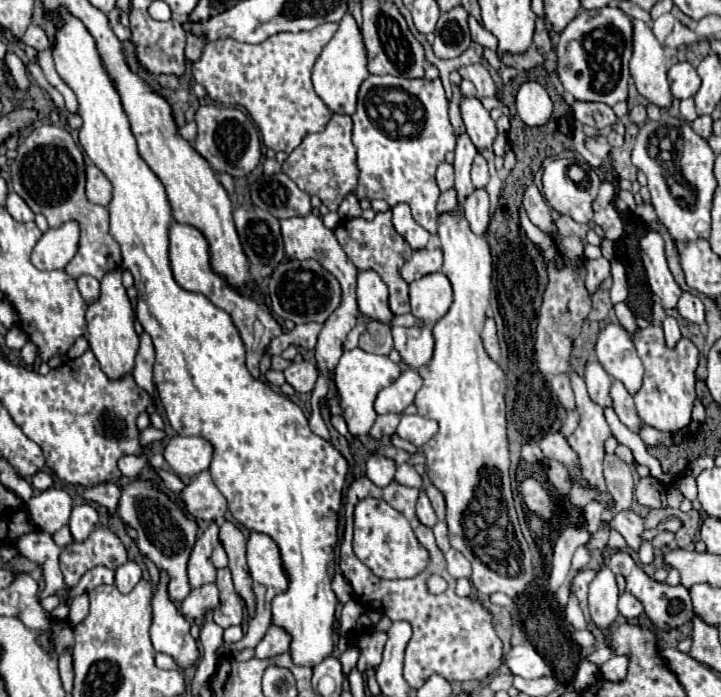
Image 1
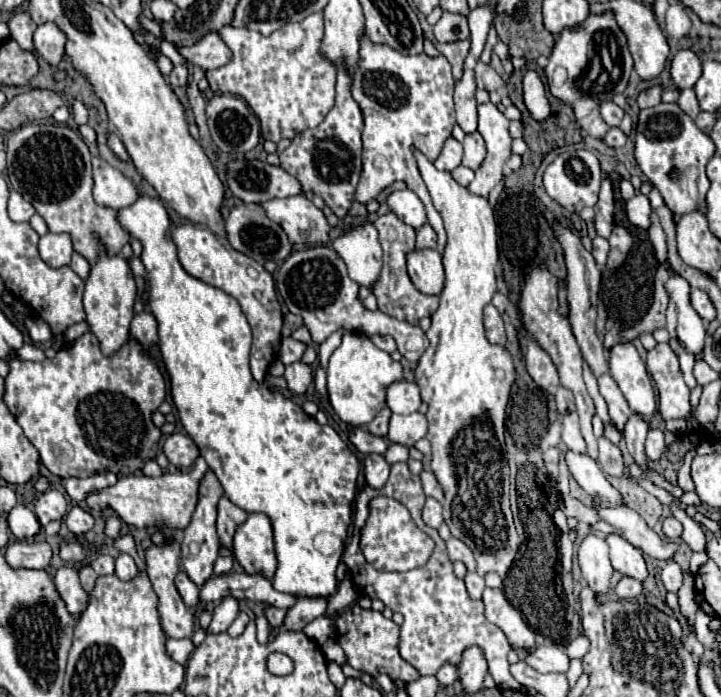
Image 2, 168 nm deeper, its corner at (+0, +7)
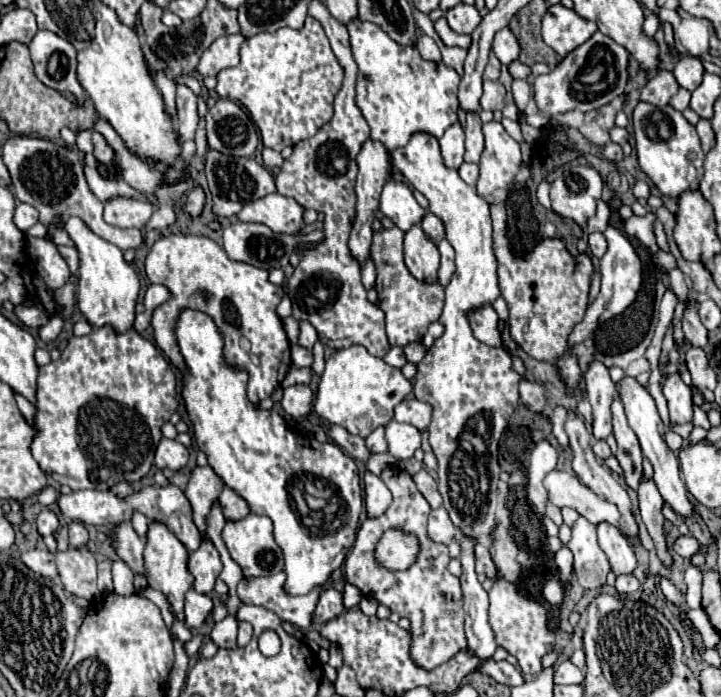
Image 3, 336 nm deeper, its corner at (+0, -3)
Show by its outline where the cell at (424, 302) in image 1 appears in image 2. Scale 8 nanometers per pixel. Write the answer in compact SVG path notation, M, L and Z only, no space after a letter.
M414 249L406 257L408 275L418 291L438 295L444 287L442 255L436 249Z

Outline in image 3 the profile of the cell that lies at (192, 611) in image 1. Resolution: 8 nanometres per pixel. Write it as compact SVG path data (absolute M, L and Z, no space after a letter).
M284 571L268 577L252 577L242 579L238 585L238 597L246 605L262 605L268 611L276 613L282 621L288 621L300 629L306 629L312 625L312 611L316 607L320 591L328 589L332 581L326 583L326 587L318 587L318 591L310 591L310 595L292 597L282 591L282 583L286 581Z

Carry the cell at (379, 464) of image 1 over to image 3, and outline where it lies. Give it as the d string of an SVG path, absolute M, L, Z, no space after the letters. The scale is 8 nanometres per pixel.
M366 471L364 475L364 493L366 493L364 503L366 503L368 515L382 515L382 511L386 511L386 507L390 505L392 495L388 487L384 485L384 481L378 475L370 471Z

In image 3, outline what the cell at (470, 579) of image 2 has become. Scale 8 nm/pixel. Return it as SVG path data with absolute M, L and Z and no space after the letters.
M462 537L460 539L460 561L462 561L462 595L464 595L464 611L466 611L466 639L468 639L468 651L474 653L482 663L488 661L494 651L498 649L498 643L494 641L494 633L488 625L488 593L482 589L482 585L476 579L474 571L474 553L472 547L476 541Z

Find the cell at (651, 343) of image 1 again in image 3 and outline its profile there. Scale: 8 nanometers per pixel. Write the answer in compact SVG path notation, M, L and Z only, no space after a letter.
M678 373L668 375L664 381L664 397L668 401L670 421L676 425L692 421L692 389L680 379Z

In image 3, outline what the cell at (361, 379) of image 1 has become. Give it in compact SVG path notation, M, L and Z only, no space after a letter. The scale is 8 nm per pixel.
M352 345L328 357L324 375L318 385L314 409L324 421L340 425L352 435L368 437L378 425L384 425L394 417L394 407L410 391L412 383L402 375L400 369L390 367L380 357L370 355L364 347Z

